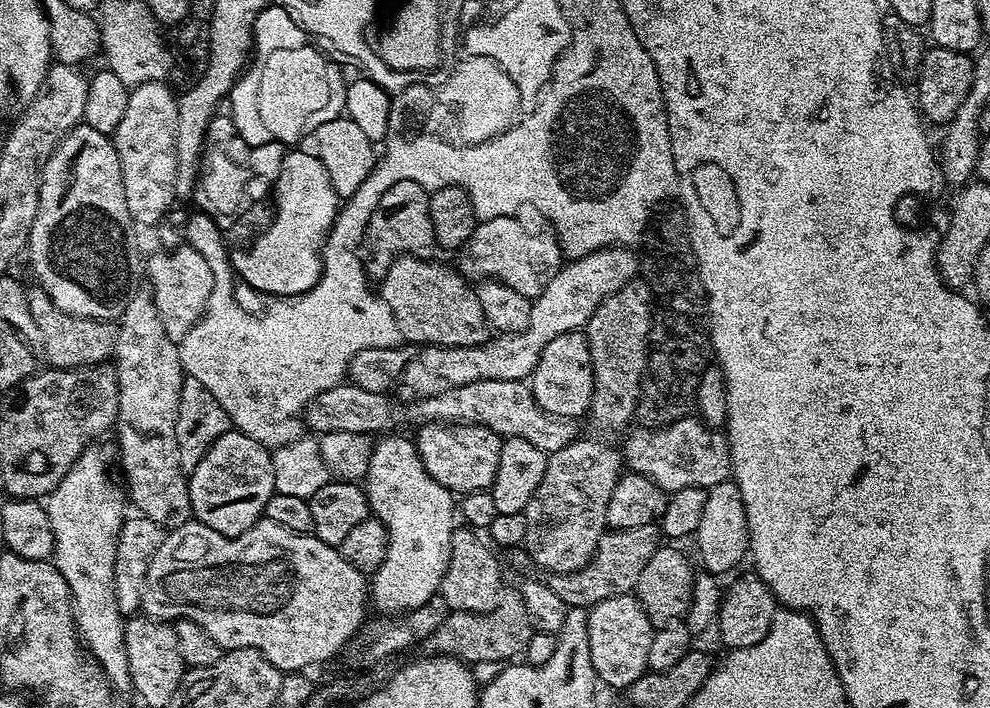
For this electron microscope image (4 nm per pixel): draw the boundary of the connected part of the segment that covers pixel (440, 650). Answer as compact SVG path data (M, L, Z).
M505 587L500 593L494 610L489 612L454 612L426 638L422 648L425 653L434 656L452 656L463 660L469 666L475 664L503 665L523 657L526 646L530 642L534 629L530 622L530 613L526 611L526 602L522 602L519 587Z

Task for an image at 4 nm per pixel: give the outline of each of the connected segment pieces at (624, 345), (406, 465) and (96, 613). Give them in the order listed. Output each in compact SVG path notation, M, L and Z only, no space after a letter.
M634 278L622 290L607 296L588 319L586 335L594 374L590 417L600 428L627 429L633 423L640 384L648 370L648 335L653 315L654 297L647 279Z
M387 436L380 438L385 440L372 444L368 475L362 481L364 493L368 495L371 515L380 520L388 530L386 558L382 566L378 566L378 570L370 576L370 604L380 614L403 614L428 603L440 591L440 583L446 574L452 549L452 533L448 529L454 524L454 496L447 488L434 482L434 478L430 478L426 466L422 466L422 458L415 443L409 437L407 440L404 436Z
M90 446L74 462L66 478L62 478L46 497L46 507L50 530L54 534L54 563L62 578L66 578L72 595L76 634L86 645L87 655L100 665L108 683L113 689L120 690L131 685L132 671L126 658L126 620L116 601L114 586L116 543L126 519L126 496L121 485L117 484L108 473L108 460L103 450L100 446Z

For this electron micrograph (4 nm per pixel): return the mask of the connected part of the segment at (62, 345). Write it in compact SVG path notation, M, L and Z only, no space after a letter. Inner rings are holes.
M38 286L29 287L27 294L30 318L34 318L34 326L38 326L38 334L42 334L43 359L51 367L87 368L113 359L118 331L117 325L113 321L91 320L66 314L53 306L50 294L46 294Z

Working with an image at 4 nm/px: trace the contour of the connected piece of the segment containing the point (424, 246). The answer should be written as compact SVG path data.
M409 180L394 182L392 189L382 194L374 217L376 244L365 242L359 250L369 281L380 282L390 270L391 264L400 256L416 256L429 261L436 256L434 254L438 252L438 245L434 238L434 222L430 222L429 195L429 189Z

